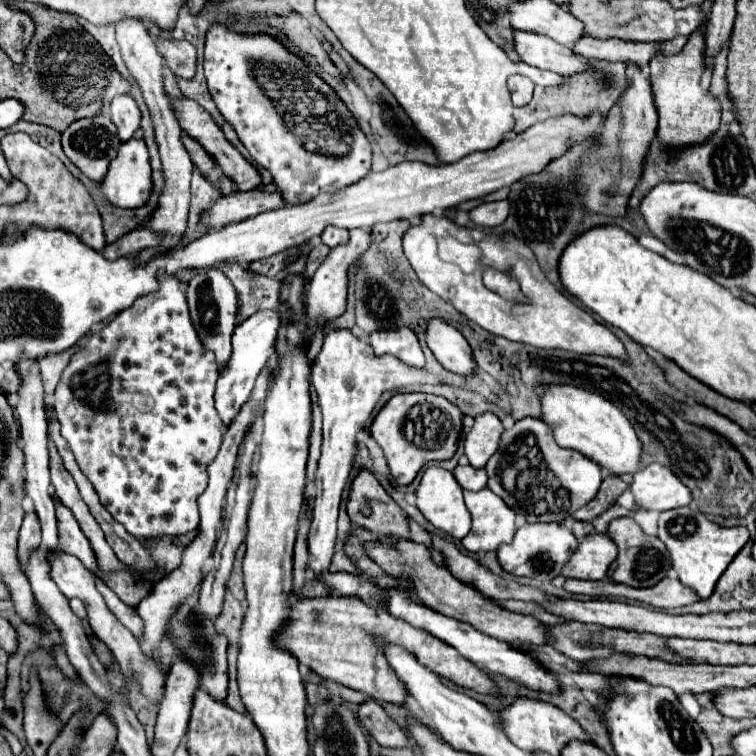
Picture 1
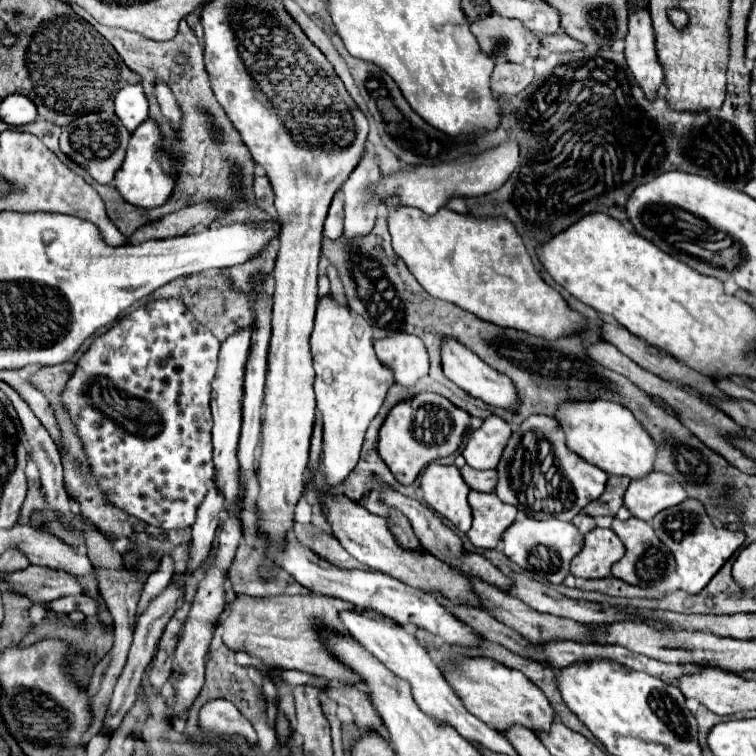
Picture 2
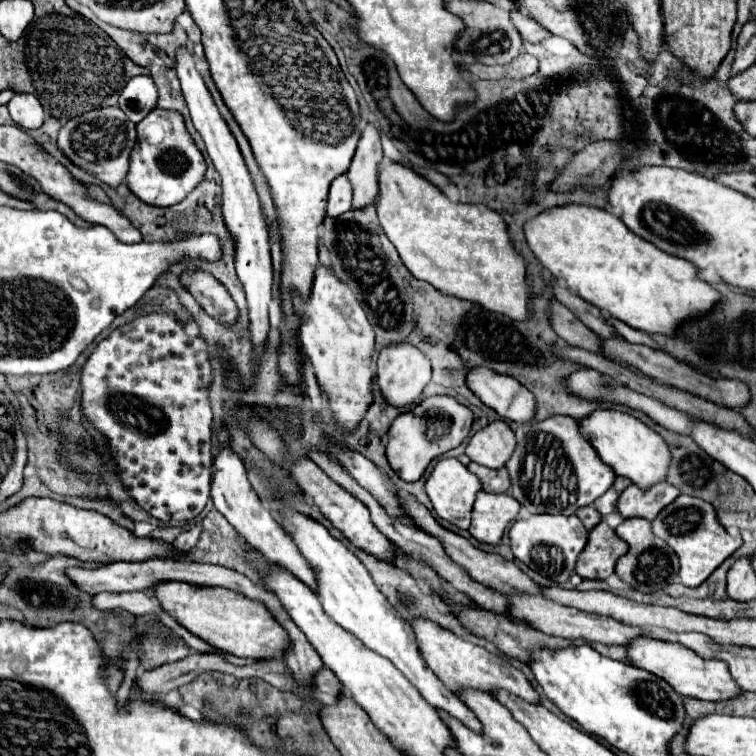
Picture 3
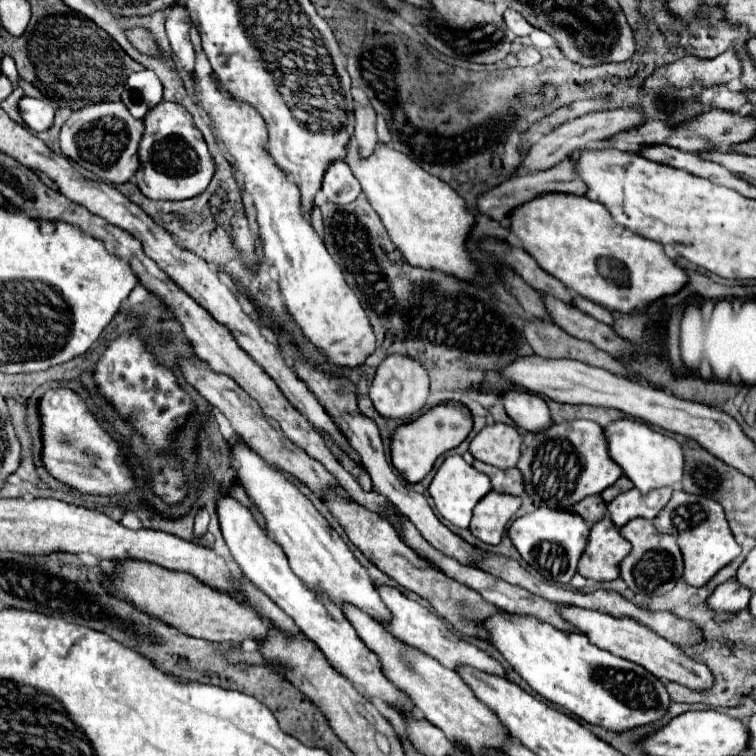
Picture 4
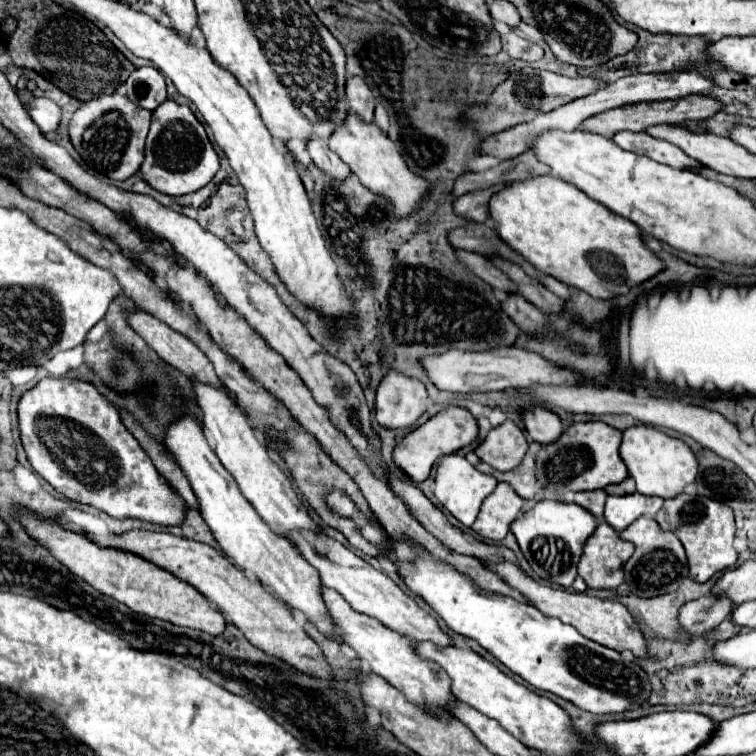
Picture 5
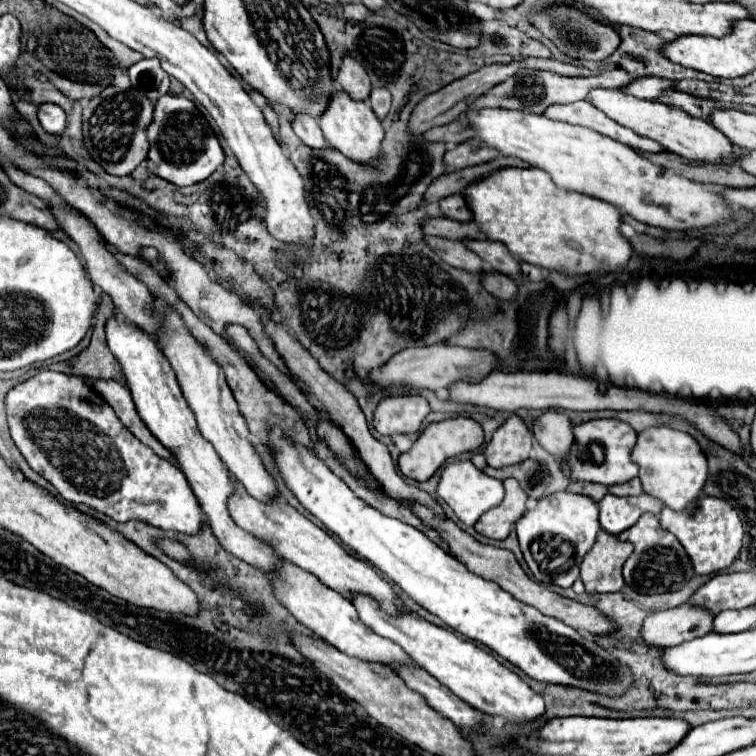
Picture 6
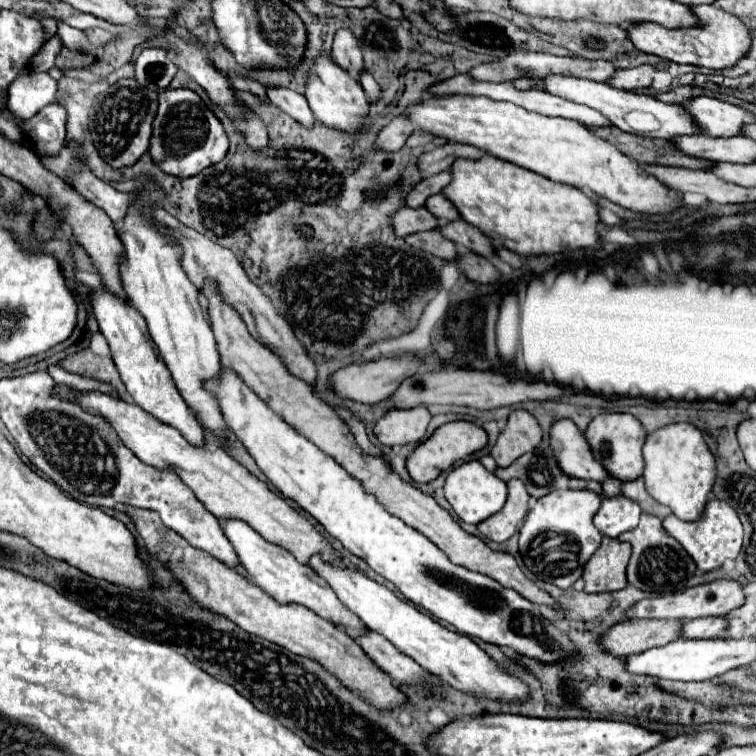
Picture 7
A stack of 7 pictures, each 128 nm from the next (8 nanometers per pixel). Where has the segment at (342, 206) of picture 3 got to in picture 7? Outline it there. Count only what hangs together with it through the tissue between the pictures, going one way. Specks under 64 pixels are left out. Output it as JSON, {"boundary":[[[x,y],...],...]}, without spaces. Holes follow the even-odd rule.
{"boundary":[[[272,88],[272,90],[268,90],[268,98],[270,98],[272,104],[276,104],[288,116],[292,116],[300,126],[312,128],[316,124],[316,120],[312,116],[312,110],[308,108],[308,102],[302,94],[292,92],[288,88]]]}

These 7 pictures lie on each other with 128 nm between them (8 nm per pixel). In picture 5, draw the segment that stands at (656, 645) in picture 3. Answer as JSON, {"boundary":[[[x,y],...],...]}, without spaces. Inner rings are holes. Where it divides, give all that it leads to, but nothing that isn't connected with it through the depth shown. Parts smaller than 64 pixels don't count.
{"boundary":[[[500,562],[494,568],[490,568],[492,572],[496,570],[498,576],[502,576],[502,580],[506,580],[512,588],[520,590],[544,616],[552,616],[558,618],[570,626],[574,626],[582,636],[604,644],[612,650],[628,650],[632,652],[634,658],[650,658],[648,648],[646,648],[646,640],[644,634],[640,632],[638,624],[634,622],[634,618],[630,616],[630,612],[618,602],[618,600],[600,600],[600,598],[592,598],[588,594],[574,594],[574,592],[566,592],[566,590],[554,590],[550,586],[542,586],[538,582],[534,582],[530,576],[526,576],[520,568],[516,568],[512,562]]]}

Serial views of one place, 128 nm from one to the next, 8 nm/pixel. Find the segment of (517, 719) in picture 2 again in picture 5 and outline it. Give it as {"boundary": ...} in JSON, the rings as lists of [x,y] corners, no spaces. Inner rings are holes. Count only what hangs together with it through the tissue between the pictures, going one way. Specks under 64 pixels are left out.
{"boundary":[[[296,532],[292,538],[294,538],[296,546],[300,548],[302,556],[320,572],[322,584],[326,588],[340,592],[356,612],[368,614],[368,616],[380,620],[384,626],[388,626],[388,628],[392,628],[392,630],[396,630],[396,632],[400,632],[416,642],[430,640],[438,646],[454,646],[450,636],[438,626],[436,618],[432,618],[426,610],[422,610],[414,602],[414,598],[410,598],[386,574],[374,570],[368,562],[358,558],[354,552],[350,552],[340,542],[336,542],[334,538],[328,538],[328,536],[314,534],[314,532]]]}

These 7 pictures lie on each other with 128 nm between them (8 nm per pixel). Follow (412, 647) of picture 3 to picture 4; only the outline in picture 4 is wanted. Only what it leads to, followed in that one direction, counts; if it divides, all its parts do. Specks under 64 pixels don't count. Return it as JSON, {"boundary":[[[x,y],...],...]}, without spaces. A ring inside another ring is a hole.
{"boundary":[[[244,442],[236,444],[230,450],[230,458],[238,482],[246,488],[246,494],[266,520],[268,536],[282,546],[294,574],[306,584],[306,588],[324,594],[338,608],[342,608],[342,604],[352,604],[388,630],[388,620],[392,620],[392,616],[388,616],[388,608],[380,600],[372,578],[368,576],[366,568],[354,558],[352,550],[344,544],[338,532],[330,528],[326,518],[314,508],[314,504],[292,482],[288,482],[282,472],[266,464]]]}

